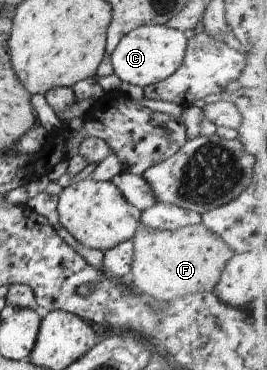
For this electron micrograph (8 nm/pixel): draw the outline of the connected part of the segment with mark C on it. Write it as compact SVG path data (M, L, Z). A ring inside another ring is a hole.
M142 25L126 33L110 54L114 75L130 85L145 88L168 79L180 67L187 48L184 32L166 25Z

